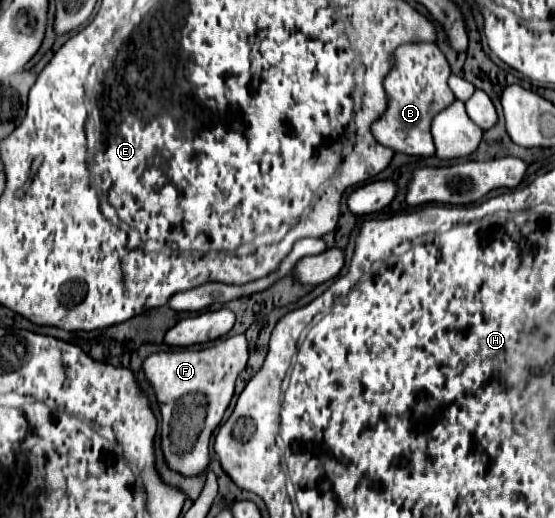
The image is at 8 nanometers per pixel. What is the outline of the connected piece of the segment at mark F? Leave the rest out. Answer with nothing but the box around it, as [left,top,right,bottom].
[147,335,249,475]

